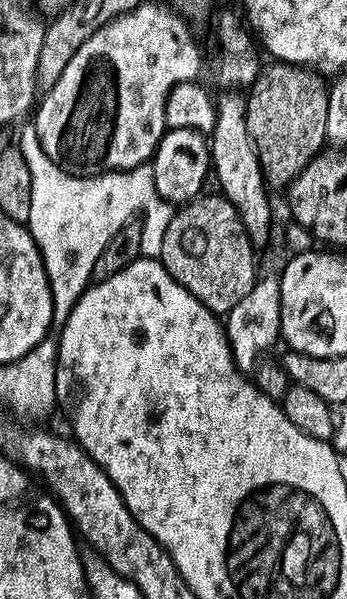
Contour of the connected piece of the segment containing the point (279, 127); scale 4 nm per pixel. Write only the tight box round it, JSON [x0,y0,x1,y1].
[246,61,329,188]

